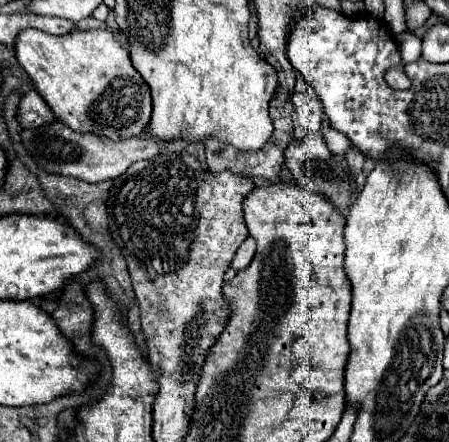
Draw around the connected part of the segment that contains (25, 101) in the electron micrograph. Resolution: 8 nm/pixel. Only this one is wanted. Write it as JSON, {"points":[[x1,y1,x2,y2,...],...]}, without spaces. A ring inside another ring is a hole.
{"points":[[34,89,20,97,20,103,18,103,20,127,34,129,34,127,40,127,40,125,52,123,52,121,54,121,52,111,46,107,46,101]]}

